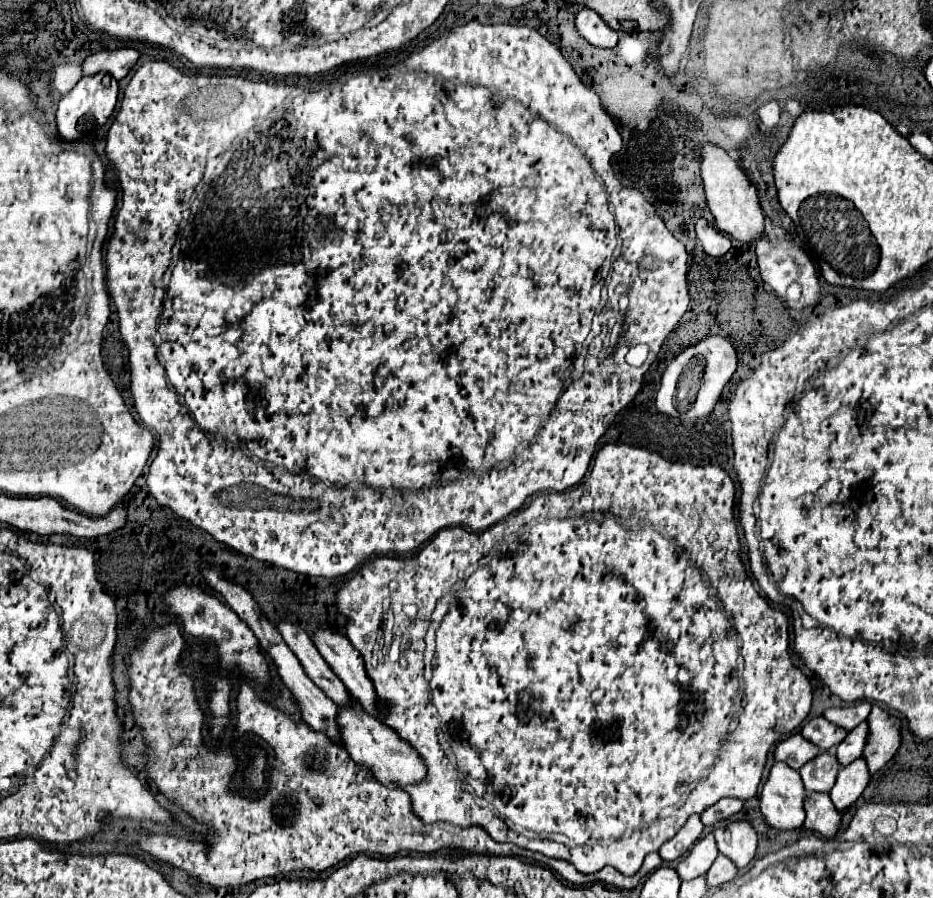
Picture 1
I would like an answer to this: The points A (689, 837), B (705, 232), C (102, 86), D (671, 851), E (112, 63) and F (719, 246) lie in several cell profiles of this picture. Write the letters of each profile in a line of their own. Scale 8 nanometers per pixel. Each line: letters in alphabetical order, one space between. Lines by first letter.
A D
B F
C
E

